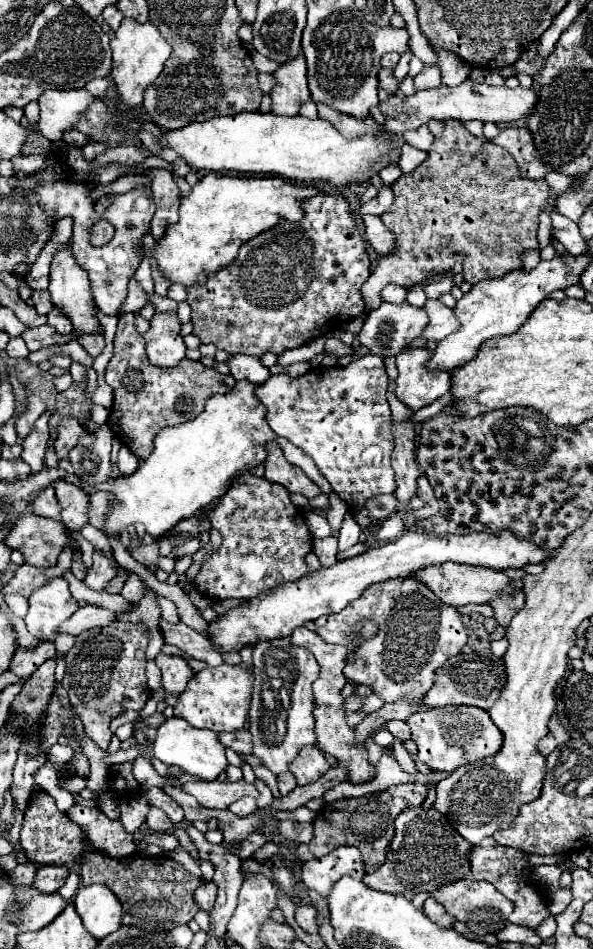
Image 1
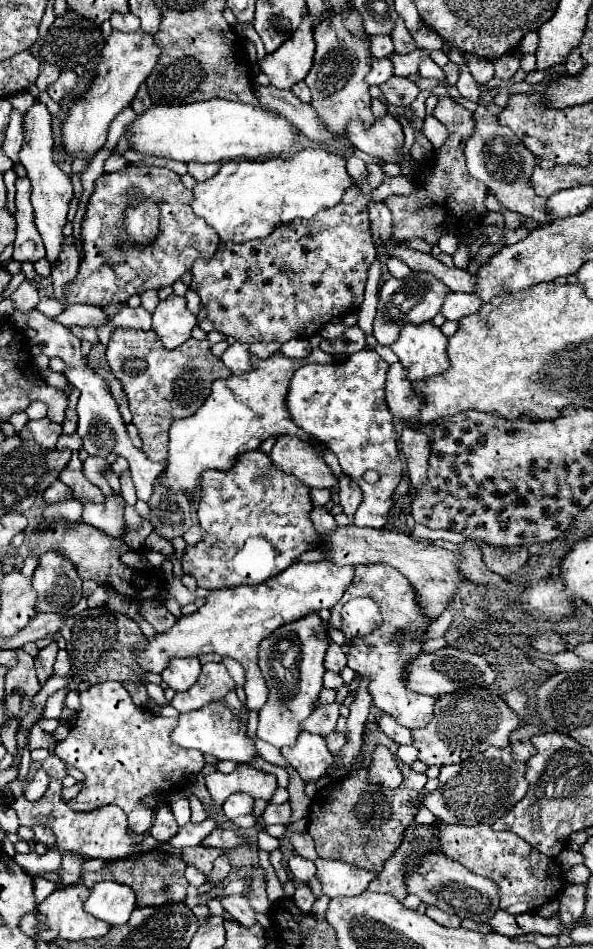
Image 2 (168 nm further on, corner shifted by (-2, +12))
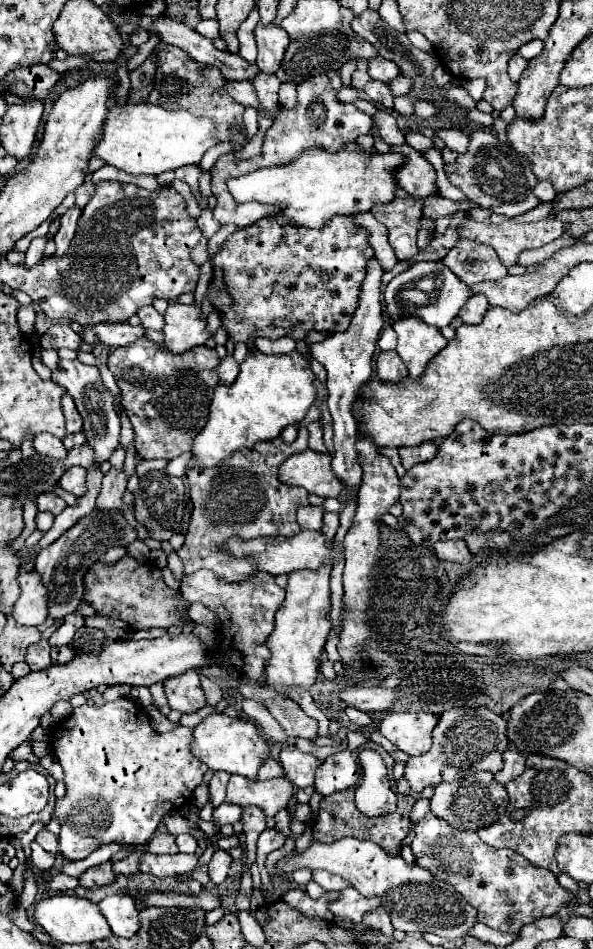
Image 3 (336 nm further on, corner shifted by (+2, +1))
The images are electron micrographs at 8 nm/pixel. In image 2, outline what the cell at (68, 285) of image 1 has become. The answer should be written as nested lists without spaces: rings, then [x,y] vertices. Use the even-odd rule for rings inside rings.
[[[35,103],[27,113],[25,113],[25,143],[19,153],[19,161],[23,163],[27,177],[31,179],[33,191],[31,191],[31,205],[35,209],[35,225],[37,231],[43,239],[43,245],[47,249],[47,261],[51,267],[57,267],[59,255],[63,251],[65,235],[63,227],[67,223],[67,211],[69,211],[69,201],[73,197],[73,185],[67,173],[63,173],[55,163],[53,163],[53,129],[51,129],[51,113],[43,103]]]

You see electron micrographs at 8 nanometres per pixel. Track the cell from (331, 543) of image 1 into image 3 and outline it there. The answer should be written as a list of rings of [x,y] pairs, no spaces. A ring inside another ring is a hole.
[[[303,506],[299,508],[299,514],[297,514],[297,522],[303,530],[319,530],[323,526],[323,512],[325,508],[323,506]]]

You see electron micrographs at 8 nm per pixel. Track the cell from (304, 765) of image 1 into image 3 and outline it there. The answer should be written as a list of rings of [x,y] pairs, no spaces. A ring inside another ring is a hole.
[[[283,746],[281,764],[283,764],[285,776],[297,788],[305,788],[305,786],[313,786],[313,776],[315,776],[317,766],[321,764],[321,760],[317,760],[313,754],[305,754],[297,748]]]

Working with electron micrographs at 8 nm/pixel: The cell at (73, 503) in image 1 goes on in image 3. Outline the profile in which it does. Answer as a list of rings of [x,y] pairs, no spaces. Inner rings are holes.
[[[73,466],[69,468],[61,480],[59,480],[59,486],[71,494],[75,494],[77,498],[85,494],[85,470],[81,466]]]

